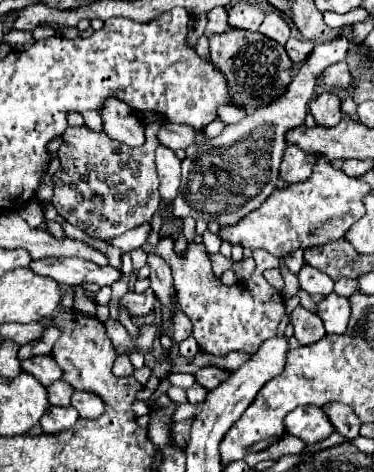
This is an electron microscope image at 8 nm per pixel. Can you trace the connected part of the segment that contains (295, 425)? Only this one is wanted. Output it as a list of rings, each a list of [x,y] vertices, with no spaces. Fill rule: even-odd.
[[[308,406],[296,408],[286,416],[284,422],[286,422],[286,432],[300,438],[308,446],[328,438],[334,432],[334,426],[330,424],[322,408],[308,408]]]

